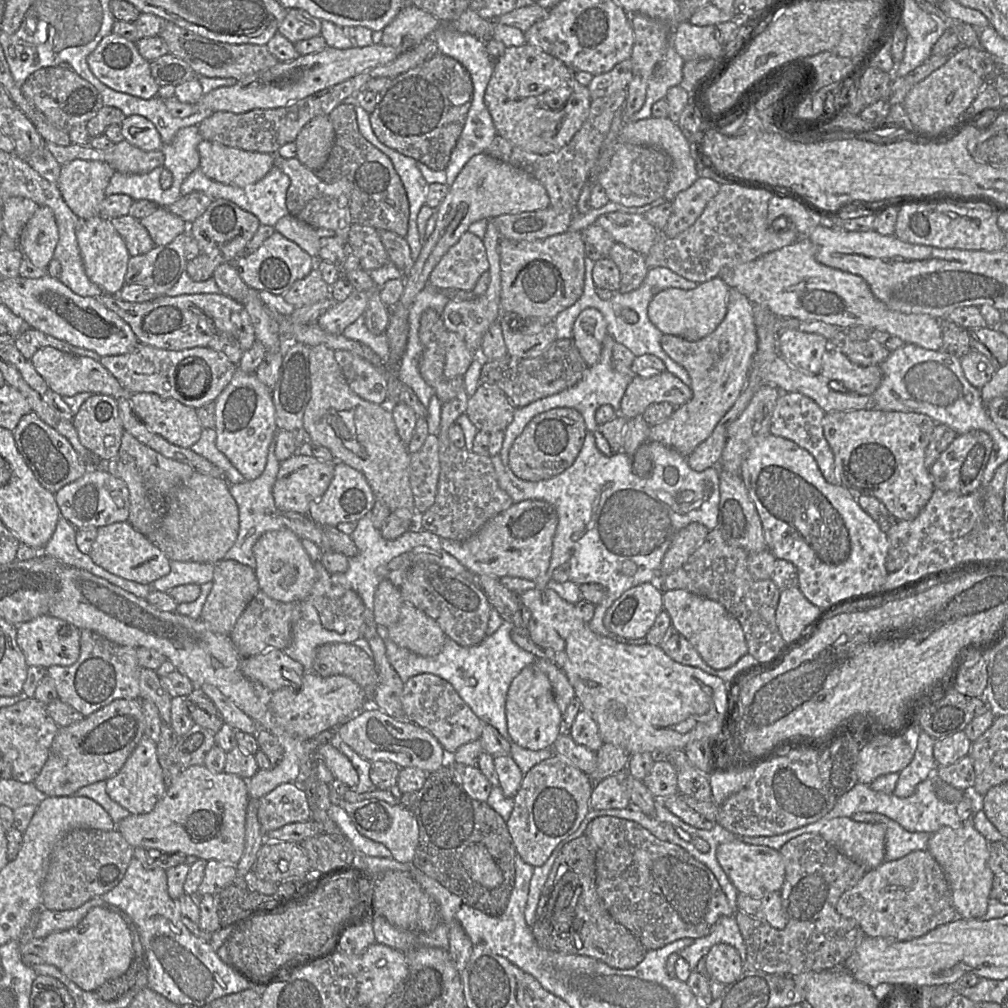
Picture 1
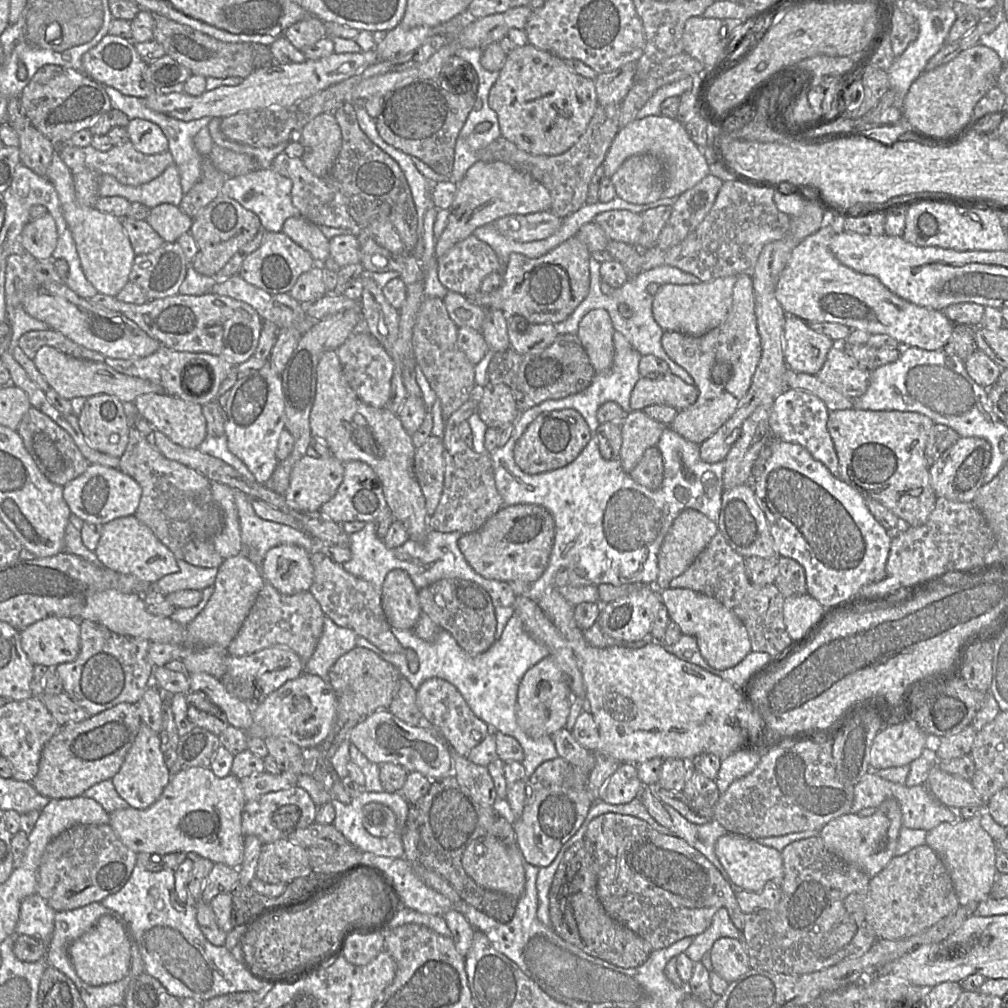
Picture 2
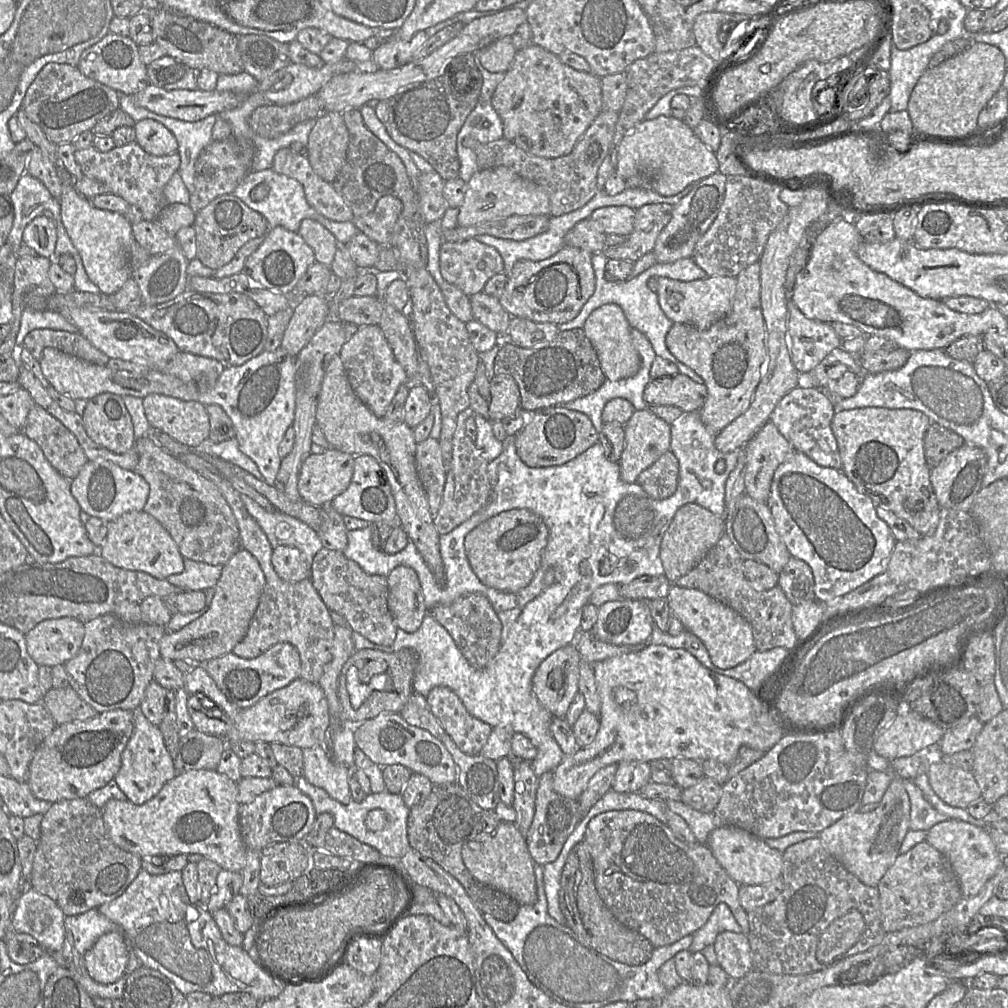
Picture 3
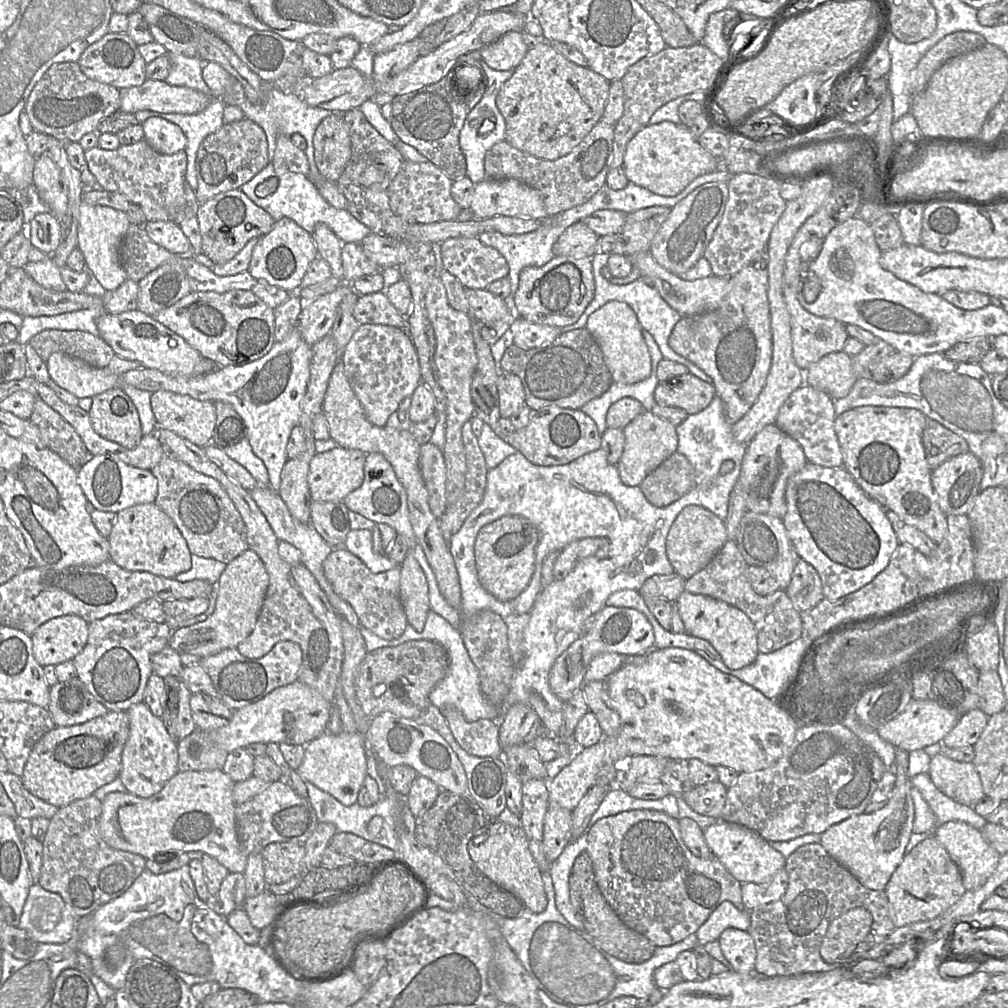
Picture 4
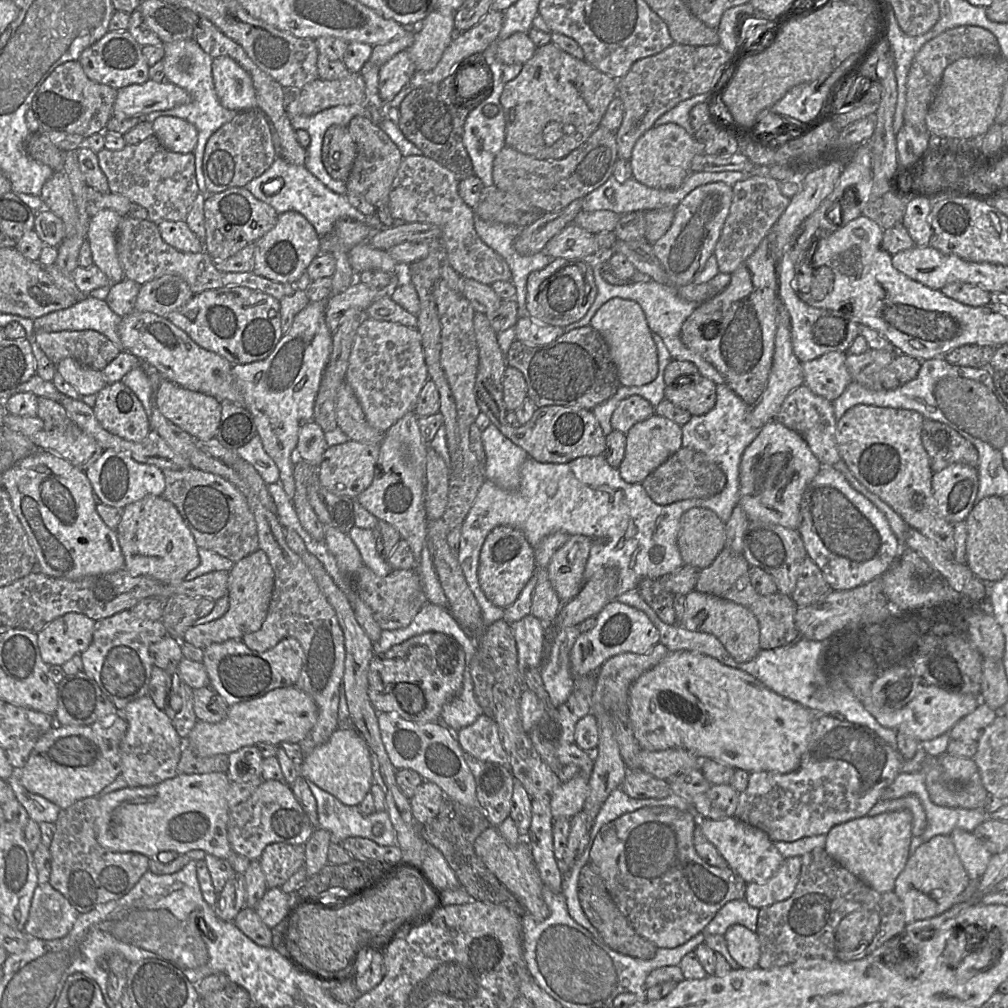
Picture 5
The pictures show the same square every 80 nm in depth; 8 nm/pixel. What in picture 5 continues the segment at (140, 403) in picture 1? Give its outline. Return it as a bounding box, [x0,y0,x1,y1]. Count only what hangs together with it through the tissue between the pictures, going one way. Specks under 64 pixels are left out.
[156,379,221,440]

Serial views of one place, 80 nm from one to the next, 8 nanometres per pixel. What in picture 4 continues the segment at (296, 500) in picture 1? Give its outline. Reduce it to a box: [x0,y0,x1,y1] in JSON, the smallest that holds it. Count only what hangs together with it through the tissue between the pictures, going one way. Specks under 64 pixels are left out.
[309,446,367,502]

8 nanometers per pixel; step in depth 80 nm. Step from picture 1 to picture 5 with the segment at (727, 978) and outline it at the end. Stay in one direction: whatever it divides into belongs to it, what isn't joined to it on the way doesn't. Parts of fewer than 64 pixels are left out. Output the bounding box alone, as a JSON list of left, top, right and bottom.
[724,924,760,969]

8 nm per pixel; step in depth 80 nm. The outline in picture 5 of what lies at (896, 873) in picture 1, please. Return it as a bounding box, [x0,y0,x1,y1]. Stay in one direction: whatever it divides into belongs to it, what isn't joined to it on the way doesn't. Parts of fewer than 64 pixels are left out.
[893,835,970,924]

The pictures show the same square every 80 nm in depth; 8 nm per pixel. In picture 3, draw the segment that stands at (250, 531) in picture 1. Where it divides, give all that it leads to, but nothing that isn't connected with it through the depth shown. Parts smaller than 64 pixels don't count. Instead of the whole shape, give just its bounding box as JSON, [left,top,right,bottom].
[241,494,323,568]

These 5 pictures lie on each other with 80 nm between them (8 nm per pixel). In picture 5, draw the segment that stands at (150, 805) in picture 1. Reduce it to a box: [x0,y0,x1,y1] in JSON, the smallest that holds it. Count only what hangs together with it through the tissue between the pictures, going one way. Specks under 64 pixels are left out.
[119,695,184,787]

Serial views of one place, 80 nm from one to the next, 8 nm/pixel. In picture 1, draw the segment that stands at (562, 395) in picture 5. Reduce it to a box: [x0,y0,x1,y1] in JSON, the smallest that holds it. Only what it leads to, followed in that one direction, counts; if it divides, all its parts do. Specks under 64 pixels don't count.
[480,339,589,408]

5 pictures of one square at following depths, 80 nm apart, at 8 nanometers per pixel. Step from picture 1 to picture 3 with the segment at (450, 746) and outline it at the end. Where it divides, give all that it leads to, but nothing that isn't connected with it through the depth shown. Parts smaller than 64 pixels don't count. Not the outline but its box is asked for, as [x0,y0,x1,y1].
[426,687,493,755]

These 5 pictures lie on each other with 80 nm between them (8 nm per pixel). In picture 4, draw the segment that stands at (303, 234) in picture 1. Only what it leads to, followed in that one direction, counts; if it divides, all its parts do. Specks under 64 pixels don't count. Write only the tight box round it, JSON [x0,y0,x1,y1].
[311,223,343,282]

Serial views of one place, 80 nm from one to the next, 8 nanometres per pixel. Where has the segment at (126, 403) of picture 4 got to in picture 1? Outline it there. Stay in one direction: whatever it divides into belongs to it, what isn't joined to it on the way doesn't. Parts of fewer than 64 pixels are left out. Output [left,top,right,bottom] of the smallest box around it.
[73,395,125,462]

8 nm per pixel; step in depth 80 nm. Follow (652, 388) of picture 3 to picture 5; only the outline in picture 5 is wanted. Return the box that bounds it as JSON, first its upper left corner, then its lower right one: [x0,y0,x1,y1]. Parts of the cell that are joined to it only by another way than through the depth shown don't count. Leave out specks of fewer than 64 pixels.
[664,373,717,416]

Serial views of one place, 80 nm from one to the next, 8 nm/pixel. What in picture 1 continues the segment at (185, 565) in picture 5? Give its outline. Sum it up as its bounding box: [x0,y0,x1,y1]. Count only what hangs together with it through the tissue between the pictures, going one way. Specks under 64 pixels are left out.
[89,521,171,585]

